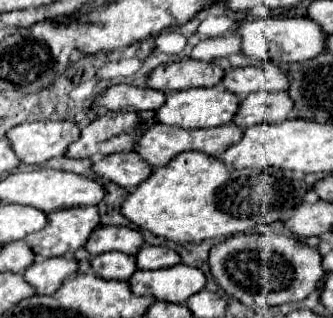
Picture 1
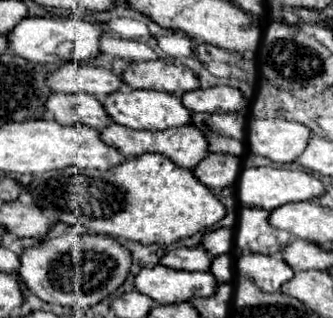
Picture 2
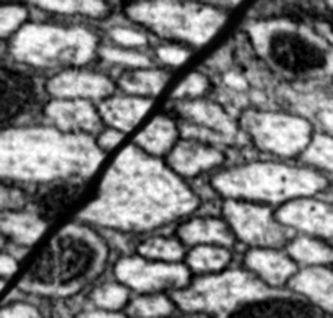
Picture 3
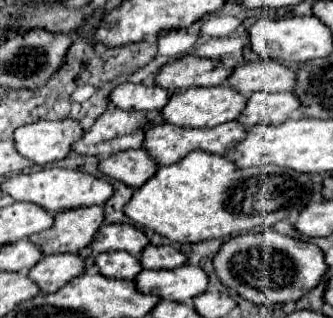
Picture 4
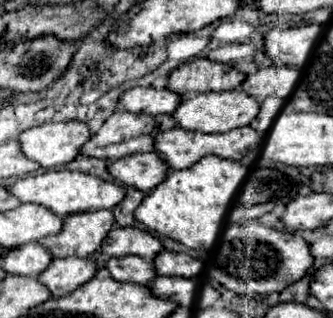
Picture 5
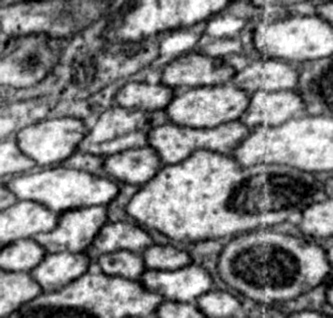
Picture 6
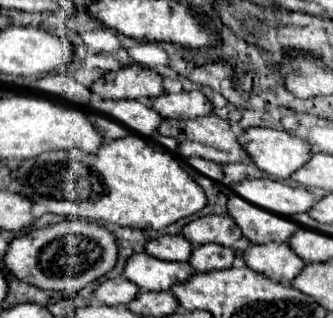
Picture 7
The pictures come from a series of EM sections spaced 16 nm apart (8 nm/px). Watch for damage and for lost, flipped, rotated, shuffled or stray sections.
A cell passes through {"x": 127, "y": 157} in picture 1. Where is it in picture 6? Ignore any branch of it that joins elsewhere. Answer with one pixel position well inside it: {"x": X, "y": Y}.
{"x": 135, "y": 167}

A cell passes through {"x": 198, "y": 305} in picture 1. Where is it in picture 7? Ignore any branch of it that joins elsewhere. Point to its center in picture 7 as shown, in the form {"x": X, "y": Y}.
{"x": 117, "y": 292}

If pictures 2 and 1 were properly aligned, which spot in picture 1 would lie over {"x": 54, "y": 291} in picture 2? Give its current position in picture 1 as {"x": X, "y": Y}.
{"x": 289, "y": 290}

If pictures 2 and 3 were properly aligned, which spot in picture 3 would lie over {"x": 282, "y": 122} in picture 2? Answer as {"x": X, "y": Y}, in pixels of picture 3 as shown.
{"x": 286, "y": 116}

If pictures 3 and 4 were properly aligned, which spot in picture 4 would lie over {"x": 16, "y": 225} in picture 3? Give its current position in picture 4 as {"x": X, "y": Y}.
{"x": 328, "y": 215}

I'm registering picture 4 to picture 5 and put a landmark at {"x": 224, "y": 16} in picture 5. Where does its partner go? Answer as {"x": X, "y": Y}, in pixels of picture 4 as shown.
{"x": 214, "y": 11}

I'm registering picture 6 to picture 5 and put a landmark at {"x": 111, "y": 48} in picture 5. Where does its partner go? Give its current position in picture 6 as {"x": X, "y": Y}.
{"x": 103, "y": 44}

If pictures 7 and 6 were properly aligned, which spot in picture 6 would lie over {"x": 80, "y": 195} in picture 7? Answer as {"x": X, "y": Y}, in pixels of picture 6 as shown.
{"x": 256, "y": 206}

